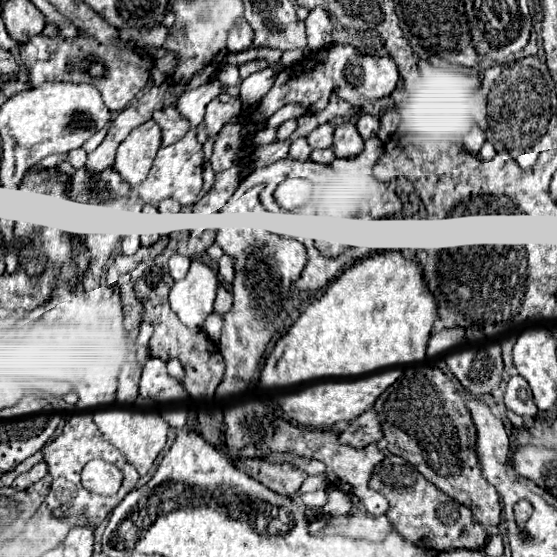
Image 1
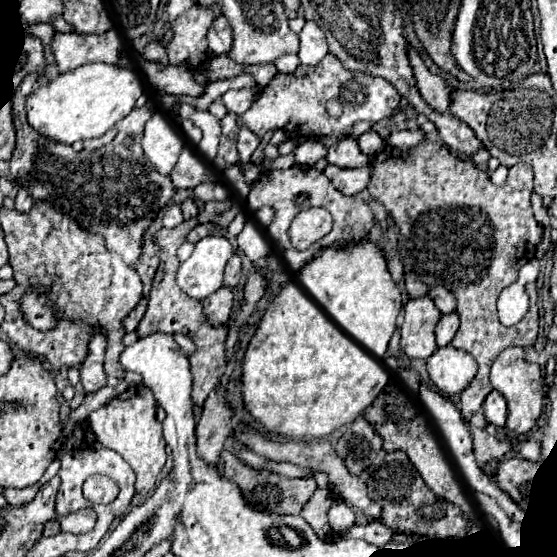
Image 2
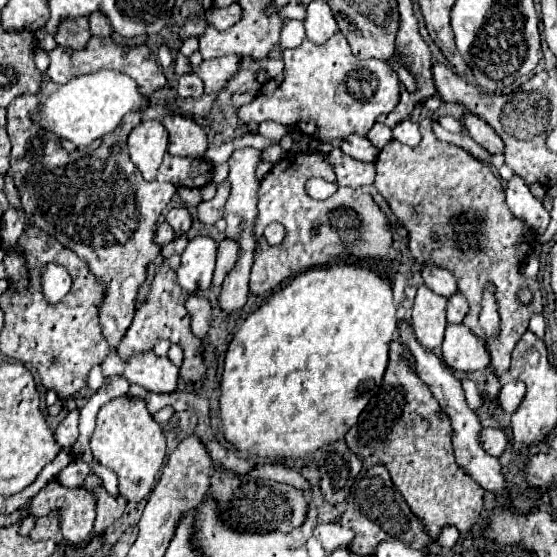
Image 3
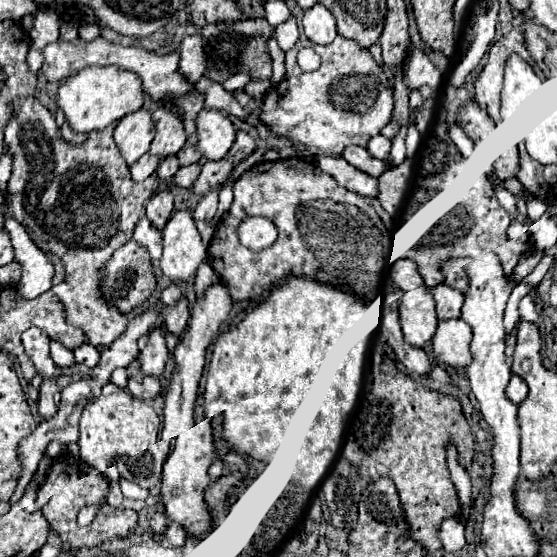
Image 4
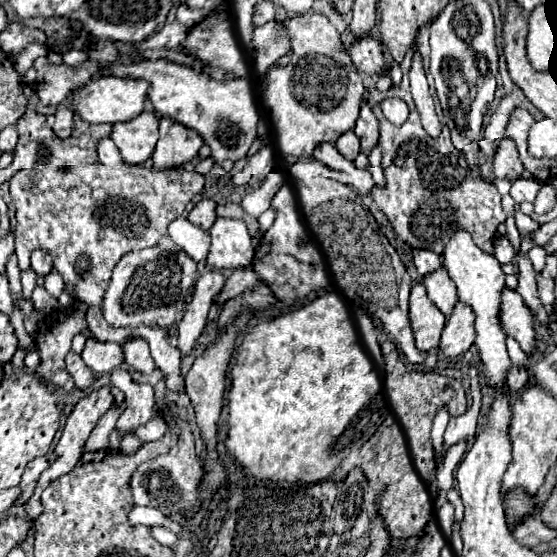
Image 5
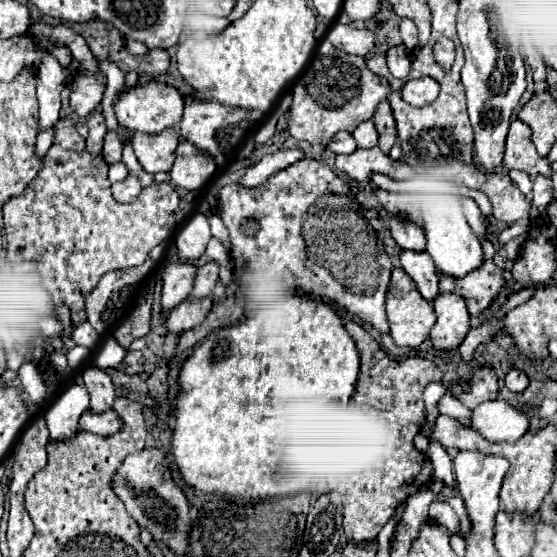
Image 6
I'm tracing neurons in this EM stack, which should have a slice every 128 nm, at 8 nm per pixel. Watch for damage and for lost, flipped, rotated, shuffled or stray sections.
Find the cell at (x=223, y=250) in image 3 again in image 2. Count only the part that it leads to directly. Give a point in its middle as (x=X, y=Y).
(x=233, y=271)

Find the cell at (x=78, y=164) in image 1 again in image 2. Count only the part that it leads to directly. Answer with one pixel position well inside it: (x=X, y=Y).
(x=91, y=145)

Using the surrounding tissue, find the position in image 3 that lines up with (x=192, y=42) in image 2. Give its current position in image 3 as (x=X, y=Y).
(x=206, y=32)

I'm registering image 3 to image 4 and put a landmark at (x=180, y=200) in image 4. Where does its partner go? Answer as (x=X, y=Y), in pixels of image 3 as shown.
(x=203, y=211)

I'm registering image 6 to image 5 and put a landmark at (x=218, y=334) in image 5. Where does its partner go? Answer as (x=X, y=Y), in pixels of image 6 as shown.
(x=188, y=341)

